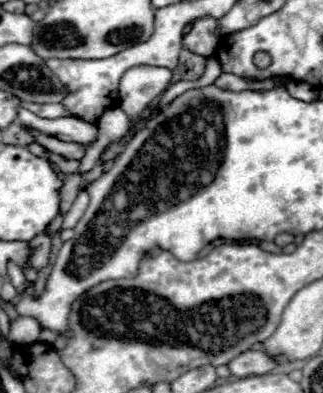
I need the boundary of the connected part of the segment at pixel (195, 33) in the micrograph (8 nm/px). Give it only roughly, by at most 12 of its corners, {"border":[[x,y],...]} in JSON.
{"border":[[213,18],[197,20],[185,34],[183,48],[203,58],[219,42]]}

